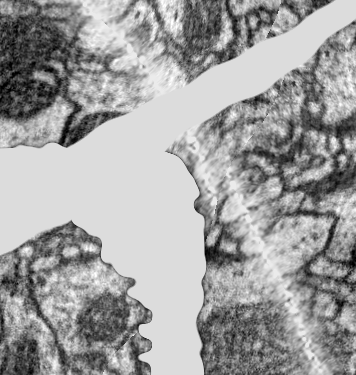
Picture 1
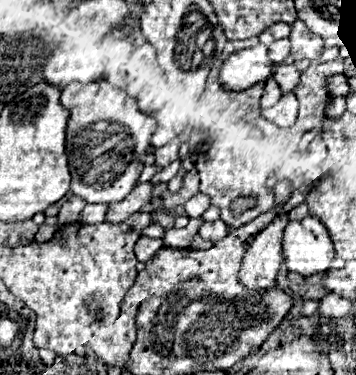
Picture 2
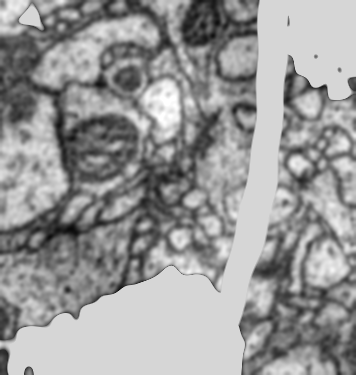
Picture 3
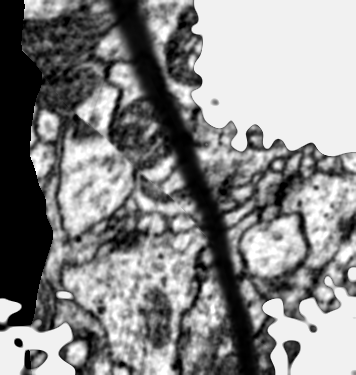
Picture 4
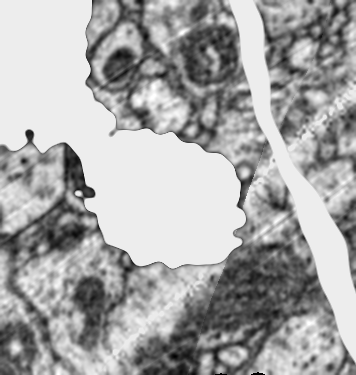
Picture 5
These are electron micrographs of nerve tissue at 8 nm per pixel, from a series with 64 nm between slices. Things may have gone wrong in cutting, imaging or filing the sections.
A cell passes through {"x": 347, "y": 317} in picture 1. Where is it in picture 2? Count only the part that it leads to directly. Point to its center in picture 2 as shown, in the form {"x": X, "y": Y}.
{"x": 333, "y": 306}

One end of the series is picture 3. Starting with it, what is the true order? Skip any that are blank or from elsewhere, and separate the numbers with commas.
3, 2, 4, 5, 1

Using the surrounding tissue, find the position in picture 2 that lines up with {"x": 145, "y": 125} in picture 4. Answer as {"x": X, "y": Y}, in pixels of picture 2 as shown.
{"x": 102, "y": 148}

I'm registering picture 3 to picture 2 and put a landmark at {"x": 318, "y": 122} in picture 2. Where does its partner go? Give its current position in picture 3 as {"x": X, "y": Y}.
{"x": 343, "y": 115}

